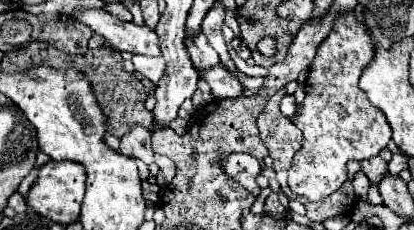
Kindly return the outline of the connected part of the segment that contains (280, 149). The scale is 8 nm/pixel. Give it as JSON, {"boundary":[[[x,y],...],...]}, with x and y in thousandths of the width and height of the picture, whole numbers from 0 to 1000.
{"boundary":[[[691,383],[667,400],[647,435],[643,470],[623,504],[623,557],[628,557],[628,600],[652,661],[652,687],[662,696],[662,748],[667,748],[667,783],[681,809],[681,835],[696,861],[720,861],[696,817],[691,774],[696,774],[700,704],[729,635],[732,591],[729,574],[705,539],[705,522],[676,487],[676,435],[686,409],[691,409]]]}

